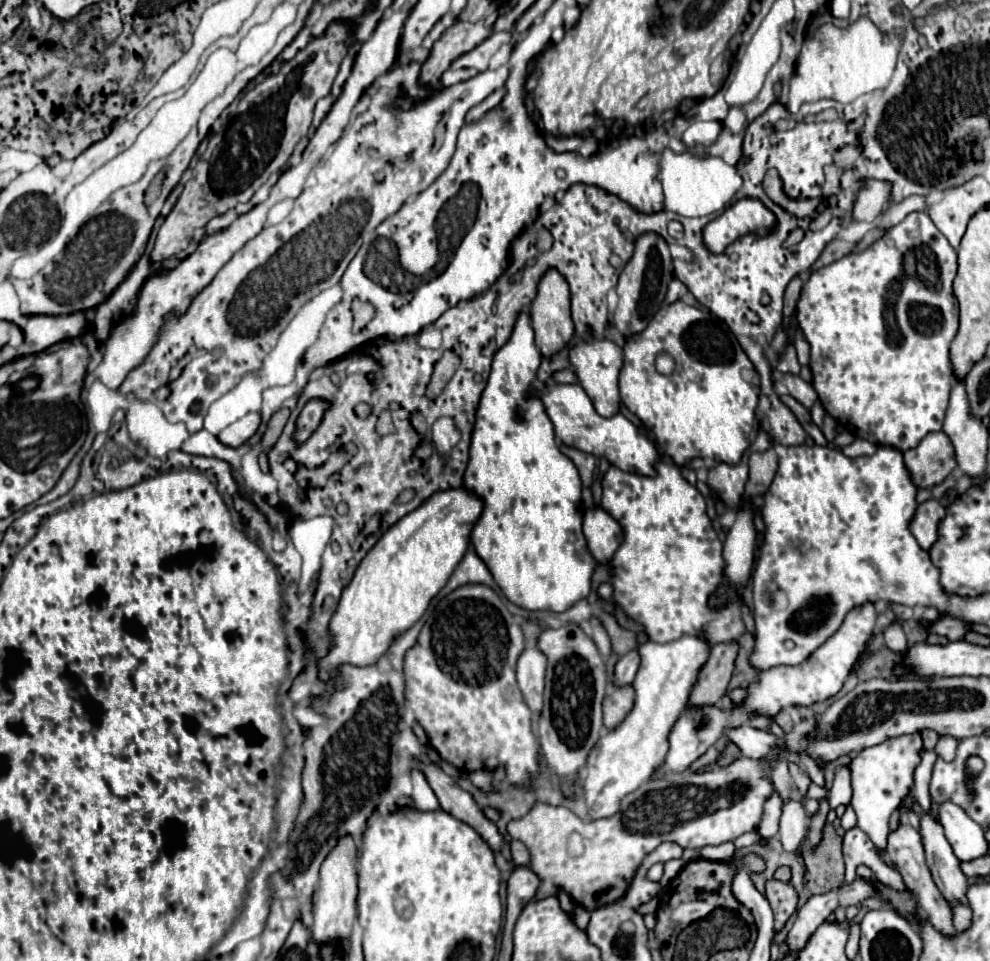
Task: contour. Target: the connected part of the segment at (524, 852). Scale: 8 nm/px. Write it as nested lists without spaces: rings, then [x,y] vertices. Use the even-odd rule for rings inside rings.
[[[514,840],[510,844],[510,848],[512,848],[512,862],[516,866],[530,866],[530,852],[528,852],[528,848],[522,842]]]

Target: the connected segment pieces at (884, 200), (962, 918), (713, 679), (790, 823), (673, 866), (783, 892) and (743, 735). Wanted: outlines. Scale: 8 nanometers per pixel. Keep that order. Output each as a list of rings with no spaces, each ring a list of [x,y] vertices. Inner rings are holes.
[[[866,182],[854,204],[856,222],[874,222],[888,204],[888,182]]]
[[[962,904],[954,906],[952,912],[954,912],[954,928],[956,928],[956,932],[964,932],[964,930],[968,930],[972,926],[972,910],[968,906],[962,906]]]
[[[720,644],[710,648],[710,656],[698,672],[698,680],[692,686],[688,706],[716,706],[726,694],[728,682],[734,672],[734,658],[738,644]]]
[[[790,800],[782,808],[780,830],[778,830],[782,848],[790,854],[796,854],[808,836],[808,824],[804,824],[804,802]]]
[[[668,860],[668,862],[664,862],[664,884],[670,882],[682,870],[682,866],[684,866],[682,860]]]
[[[766,884],[766,898],[774,910],[774,928],[782,930],[786,920],[796,912],[798,892],[792,884]]]
[[[748,724],[728,730],[726,736],[728,736],[728,740],[732,740],[738,746],[742,754],[746,754],[750,758],[762,758],[772,746],[780,746],[780,740],[774,734],[756,730]]]

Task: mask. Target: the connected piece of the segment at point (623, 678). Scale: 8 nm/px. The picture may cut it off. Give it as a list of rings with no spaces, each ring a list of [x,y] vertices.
[[[636,650],[628,652],[626,656],[622,656],[616,666],[614,666],[614,686],[620,688],[620,686],[630,686],[634,676],[636,676],[636,670],[638,670],[638,664],[640,664],[640,656],[636,654]]]

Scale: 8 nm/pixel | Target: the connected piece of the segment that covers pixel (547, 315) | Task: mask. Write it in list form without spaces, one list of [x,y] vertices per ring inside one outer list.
[[[548,270],[548,274],[544,274],[544,278],[540,280],[538,294],[530,308],[530,318],[532,318],[532,328],[536,334],[536,346],[540,348],[544,358],[558,354],[574,338],[574,322],[570,318],[568,284],[564,282],[564,278],[560,278],[560,274],[556,274],[556,270]]]

